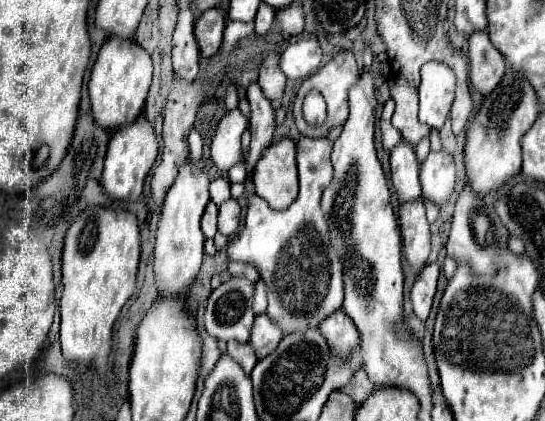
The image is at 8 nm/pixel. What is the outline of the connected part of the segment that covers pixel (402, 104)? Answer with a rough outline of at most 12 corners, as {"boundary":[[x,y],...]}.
{"boundary":[[404,79],[390,87],[396,103],[392,125],[416,145],[430,133],[418,121],[418,91]]}

